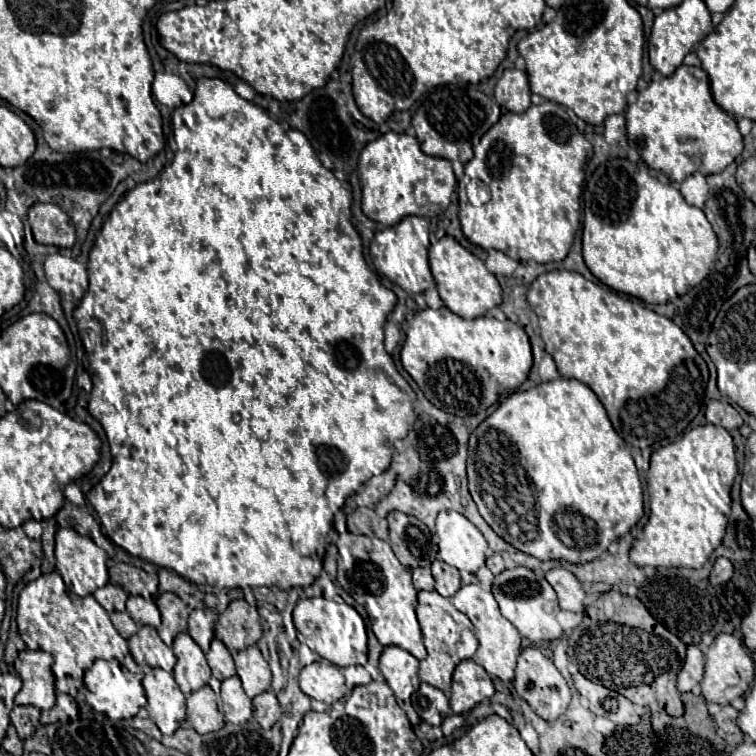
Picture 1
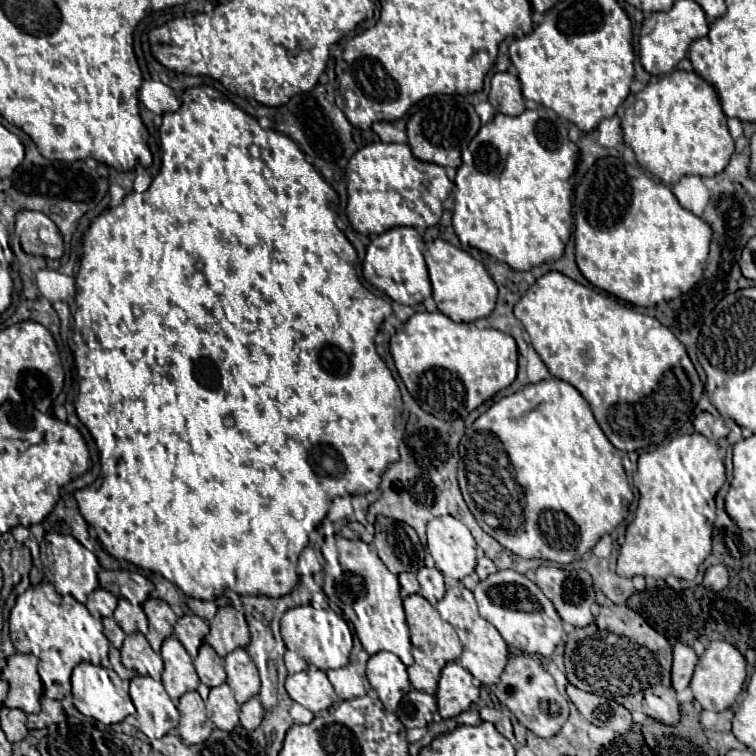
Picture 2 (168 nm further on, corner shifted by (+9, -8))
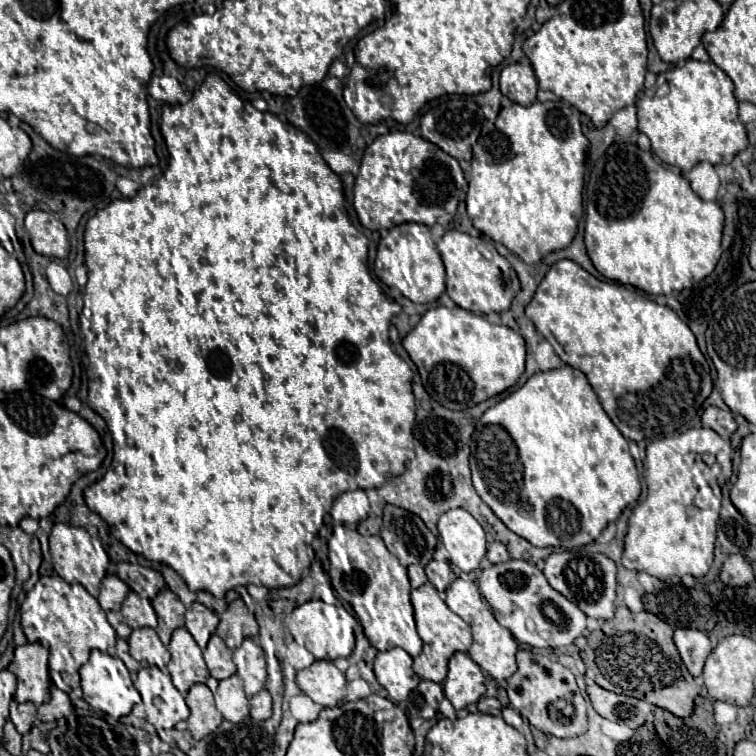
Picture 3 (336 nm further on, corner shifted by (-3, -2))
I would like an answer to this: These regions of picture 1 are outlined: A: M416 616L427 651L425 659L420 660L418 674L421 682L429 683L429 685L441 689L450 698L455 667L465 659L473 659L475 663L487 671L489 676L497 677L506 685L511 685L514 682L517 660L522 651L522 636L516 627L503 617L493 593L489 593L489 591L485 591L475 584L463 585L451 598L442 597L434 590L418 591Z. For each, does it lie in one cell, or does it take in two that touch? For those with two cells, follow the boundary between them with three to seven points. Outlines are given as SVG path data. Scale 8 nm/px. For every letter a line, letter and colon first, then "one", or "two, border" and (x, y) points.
A: two, border (450, 598), (450, 602), (468, 618), (478, 640), (478, 646), (472, 658)

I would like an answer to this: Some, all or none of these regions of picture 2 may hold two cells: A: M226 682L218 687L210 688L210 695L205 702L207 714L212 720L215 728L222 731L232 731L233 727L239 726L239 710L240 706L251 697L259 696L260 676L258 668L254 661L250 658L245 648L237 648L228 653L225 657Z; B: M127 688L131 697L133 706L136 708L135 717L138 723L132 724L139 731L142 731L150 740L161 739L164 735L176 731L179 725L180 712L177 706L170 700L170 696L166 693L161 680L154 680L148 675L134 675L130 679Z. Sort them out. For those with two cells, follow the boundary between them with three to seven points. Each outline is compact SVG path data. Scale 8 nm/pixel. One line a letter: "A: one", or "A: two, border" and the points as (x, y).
A: two, border (225, 683), (233, 691), (239, 706)
B: one

